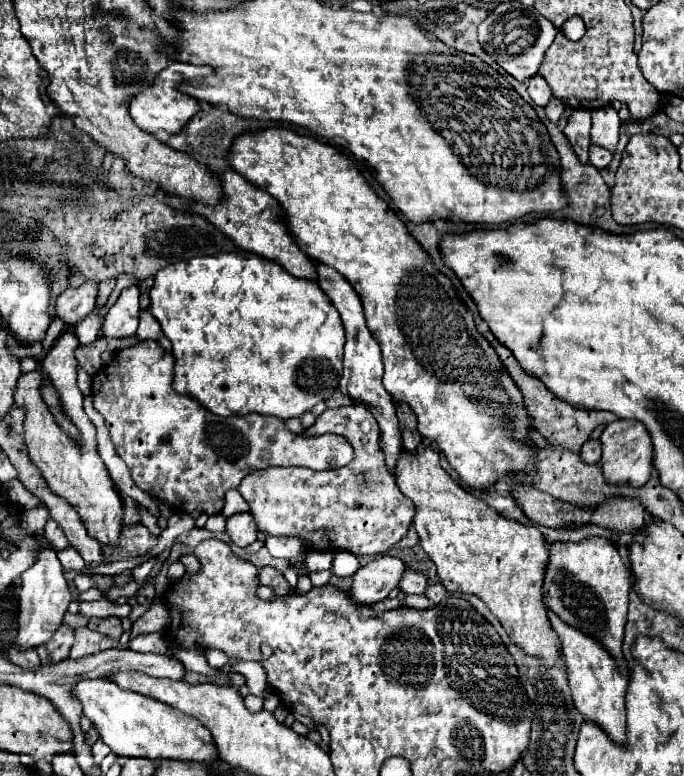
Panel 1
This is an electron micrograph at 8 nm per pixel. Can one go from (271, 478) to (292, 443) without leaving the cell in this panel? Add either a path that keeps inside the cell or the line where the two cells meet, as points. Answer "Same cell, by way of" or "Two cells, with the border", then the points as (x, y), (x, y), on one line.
Two cells, with the border (237, 489), (245, 476), (248, 476), (249, 474), (251, 474), (251, 472), (267, 469), (271, 466), (300, 466), (318, 471), (342, 469), (349, 467)

